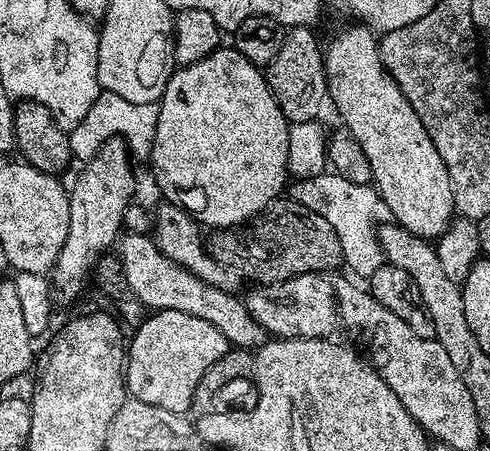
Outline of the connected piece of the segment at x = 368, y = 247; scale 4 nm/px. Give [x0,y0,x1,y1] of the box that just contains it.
[289,171,392,279]

